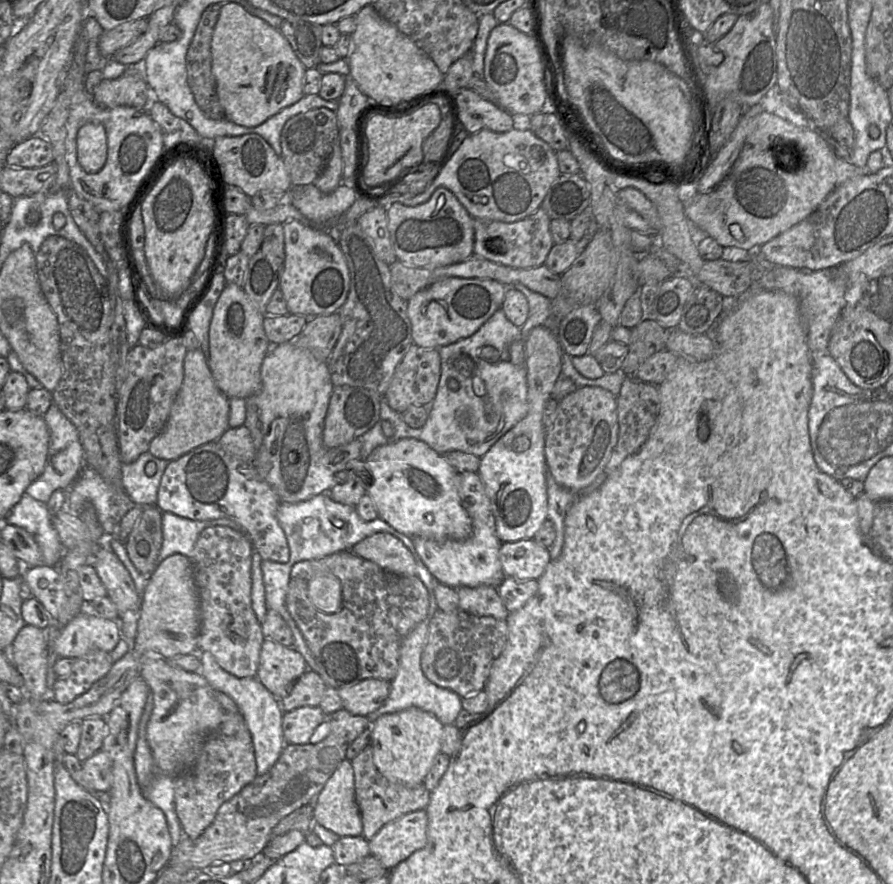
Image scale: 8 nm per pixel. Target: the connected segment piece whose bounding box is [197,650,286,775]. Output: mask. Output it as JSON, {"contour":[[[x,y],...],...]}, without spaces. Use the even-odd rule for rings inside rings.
{"contour":[[[198,650],[200,674],[208,681],[213,690],[231,697],[243,715],[254,748],[257,775],[266,773],[279,758],[286,745],[282,731],[283,710],[280,701],[272,695],[256,677],[238,678],[223,670],[208,651]]]}

